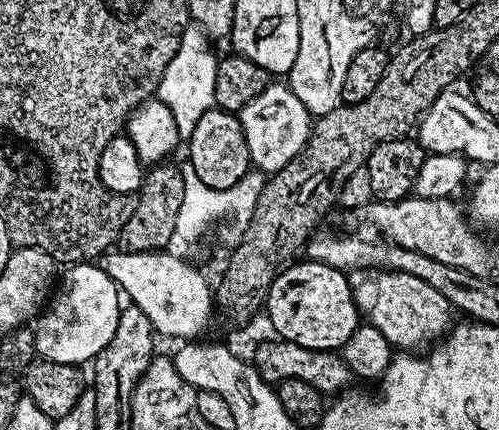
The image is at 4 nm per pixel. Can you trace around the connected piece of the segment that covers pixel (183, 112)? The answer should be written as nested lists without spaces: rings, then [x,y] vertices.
[[[190,26],[186,29],[181,37],[181,48],[164,70],[157,89],[158,101],[171,108],[172,115],[175,116],[177,135],[183,140],[189,139],[204,112],[214,107],[215,72],[219,60],[211,52],[209,45],[210,39],[200,27]]]

